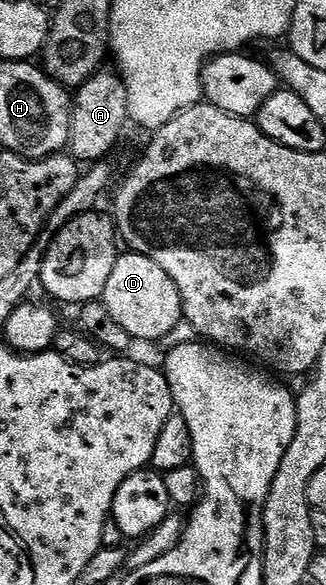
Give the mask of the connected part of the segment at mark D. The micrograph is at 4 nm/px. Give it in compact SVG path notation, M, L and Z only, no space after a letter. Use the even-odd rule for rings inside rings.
M125 252L118 257L107 279L103 301L111 317L138 343L157 342L183 322L181 297L175 280L171 280L155 260L142 254Z

